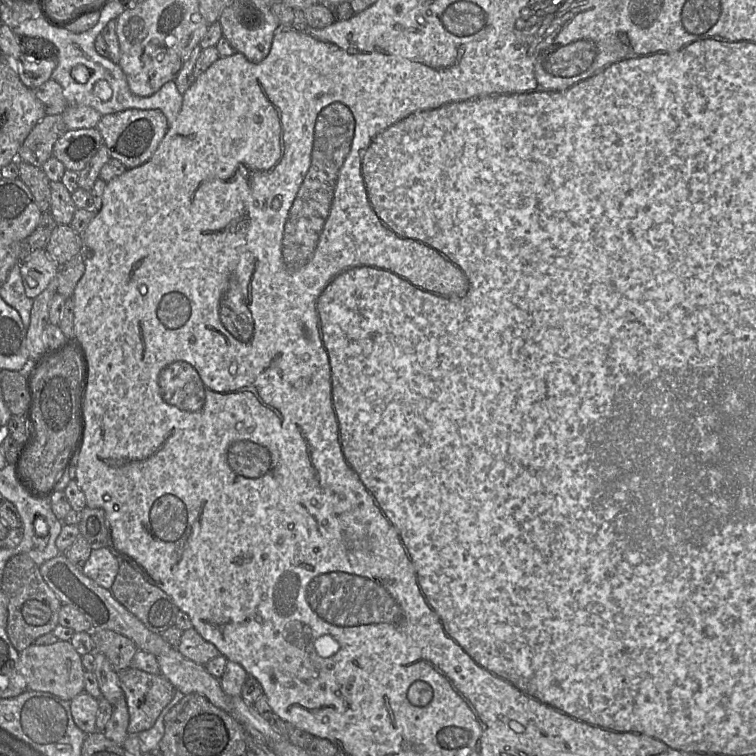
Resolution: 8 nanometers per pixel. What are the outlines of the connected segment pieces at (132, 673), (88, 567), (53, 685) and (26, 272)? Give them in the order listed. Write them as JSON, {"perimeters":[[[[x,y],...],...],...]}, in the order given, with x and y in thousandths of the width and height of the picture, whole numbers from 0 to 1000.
{"perimeters":[[[[171,881],[155,890],[169,938],[169,971],[181,971],[202,960],[214,938],[226,927],[230,907],[213,890],[200,892]]],[[[142,725],[123,726],[108,757],[131,775],[146,779],[156,758],[159,741]]],[[[75,848],[71,852],[42,852],[25,862],[29,892],[36,913],[62,915],[93,927],[111,914],[111,882],[107,866],[93,848]]],[[[60,329],[44,332],[25,349],[34,392],[41,396],[54,389],[78,358],[78,351],[65,340]]]]}

